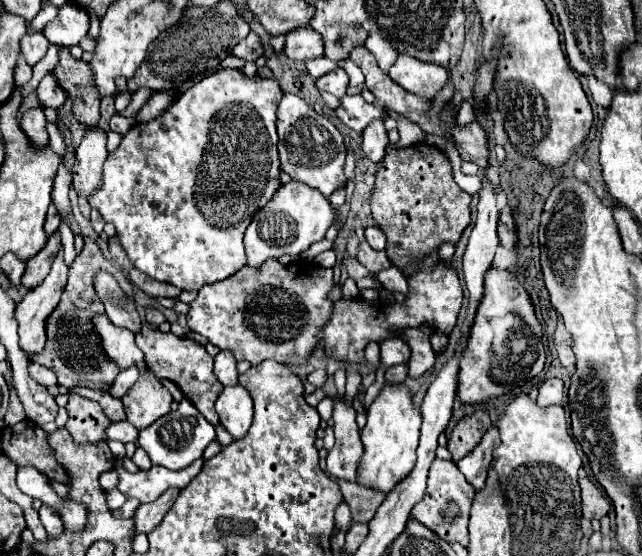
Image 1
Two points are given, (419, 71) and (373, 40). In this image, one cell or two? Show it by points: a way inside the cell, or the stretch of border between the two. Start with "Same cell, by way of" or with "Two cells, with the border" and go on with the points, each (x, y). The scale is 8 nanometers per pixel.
Two cells, with the border (388, 74), (390, 67), (392, 67), (392, 65), (396, 62), (396, 59), (398, 58), (399, 54)

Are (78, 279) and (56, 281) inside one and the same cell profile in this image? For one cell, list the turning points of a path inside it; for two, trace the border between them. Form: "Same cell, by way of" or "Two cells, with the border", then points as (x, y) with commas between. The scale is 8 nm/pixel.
Two cells, with the border (29, 356), (43, 351), (46, 342), (46, 321), (50, 313), (58, 306), (62, 293), (66, 288), (69, 264)

